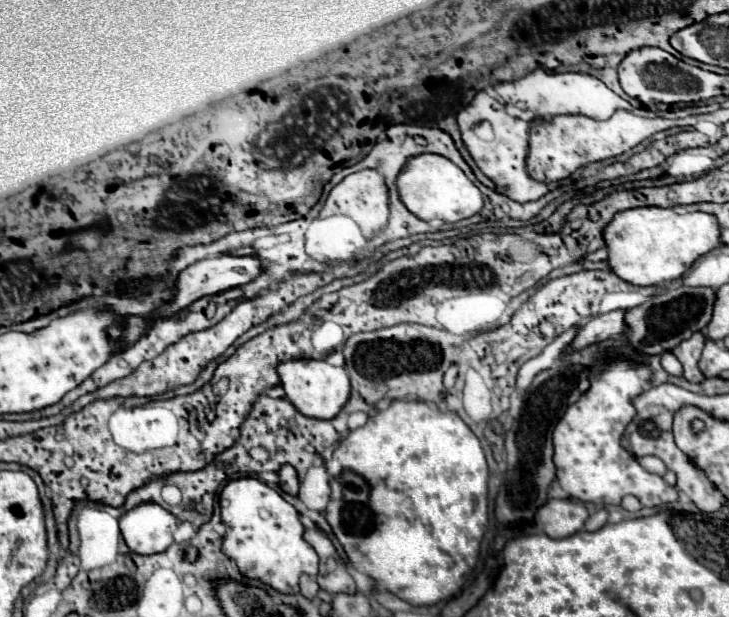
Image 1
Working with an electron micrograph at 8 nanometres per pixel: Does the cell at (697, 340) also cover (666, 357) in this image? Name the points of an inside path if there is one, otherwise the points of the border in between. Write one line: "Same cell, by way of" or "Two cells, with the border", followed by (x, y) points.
Two cells, with the border (672, 351), (672, 353), (677, 357), (677, 360), (679, 360), (679, 362), (681, 362), (682, 364), (684, 370), (684, 377)

